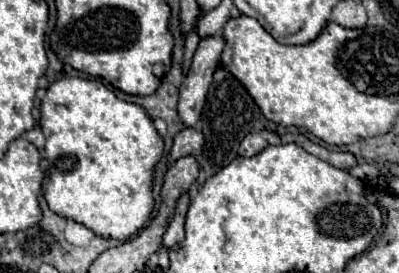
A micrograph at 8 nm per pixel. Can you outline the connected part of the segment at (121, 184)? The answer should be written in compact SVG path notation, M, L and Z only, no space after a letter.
M70 77L58 79L48 87L40 113L40 127L46 137L46 167L50 173L44 191L48 207L62 217L86 225L100 237L126 241L138 233L154 209L154 169L164 153L164 141L146 109L118 99L100 81Z

